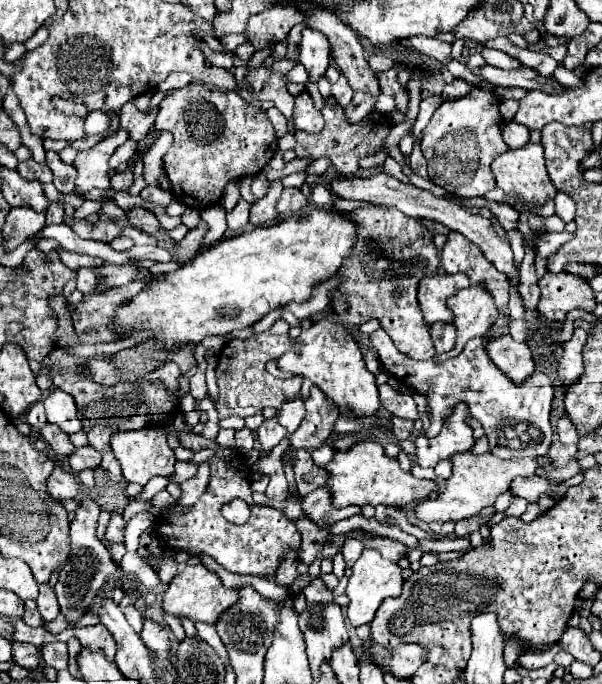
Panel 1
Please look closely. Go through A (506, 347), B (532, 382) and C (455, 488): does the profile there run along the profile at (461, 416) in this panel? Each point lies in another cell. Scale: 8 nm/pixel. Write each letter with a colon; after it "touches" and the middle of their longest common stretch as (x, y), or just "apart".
A: apart
B: touches (447, 415)
C: touches (459, 453)

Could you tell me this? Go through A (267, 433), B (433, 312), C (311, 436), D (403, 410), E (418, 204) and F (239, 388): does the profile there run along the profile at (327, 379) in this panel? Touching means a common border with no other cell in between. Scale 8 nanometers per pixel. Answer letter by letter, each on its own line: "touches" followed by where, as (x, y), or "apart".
A: apart
B: apart
C: touches (327, 397)
D: touches (379, 395)
E: apart
F: touches (284, 352)

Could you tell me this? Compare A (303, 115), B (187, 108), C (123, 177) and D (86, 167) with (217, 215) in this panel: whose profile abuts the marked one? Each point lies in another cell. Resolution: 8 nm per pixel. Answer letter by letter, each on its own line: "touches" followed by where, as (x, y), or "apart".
A: apart
B: touches (209, 206)
C: apart
D: apart

